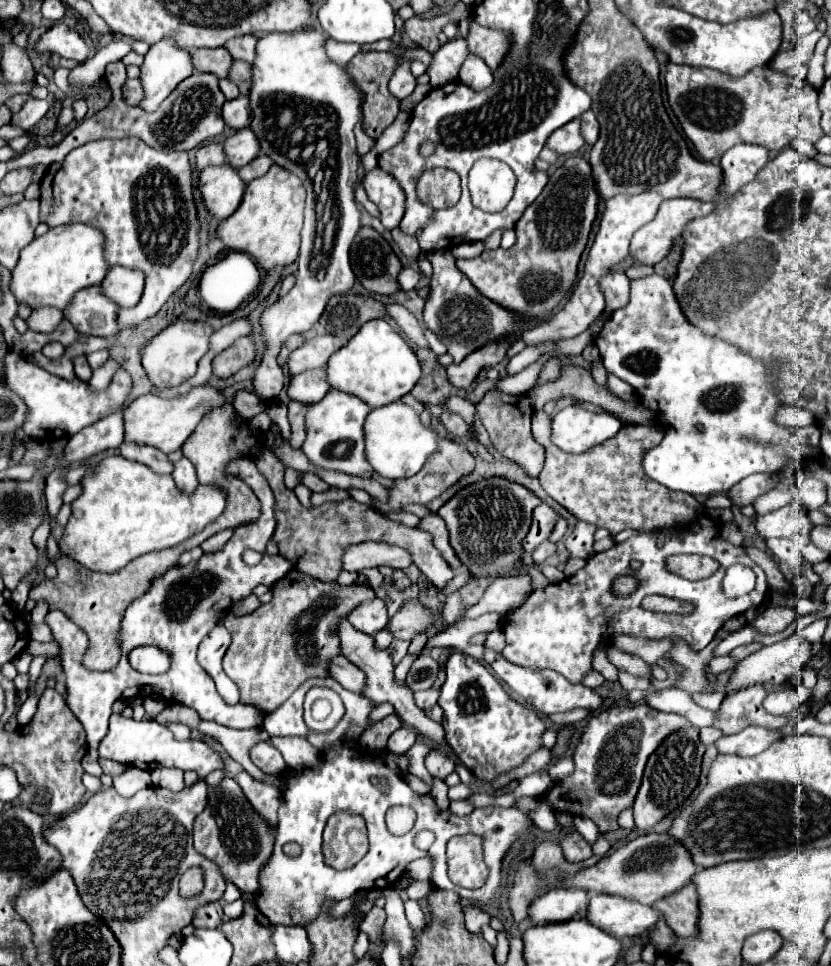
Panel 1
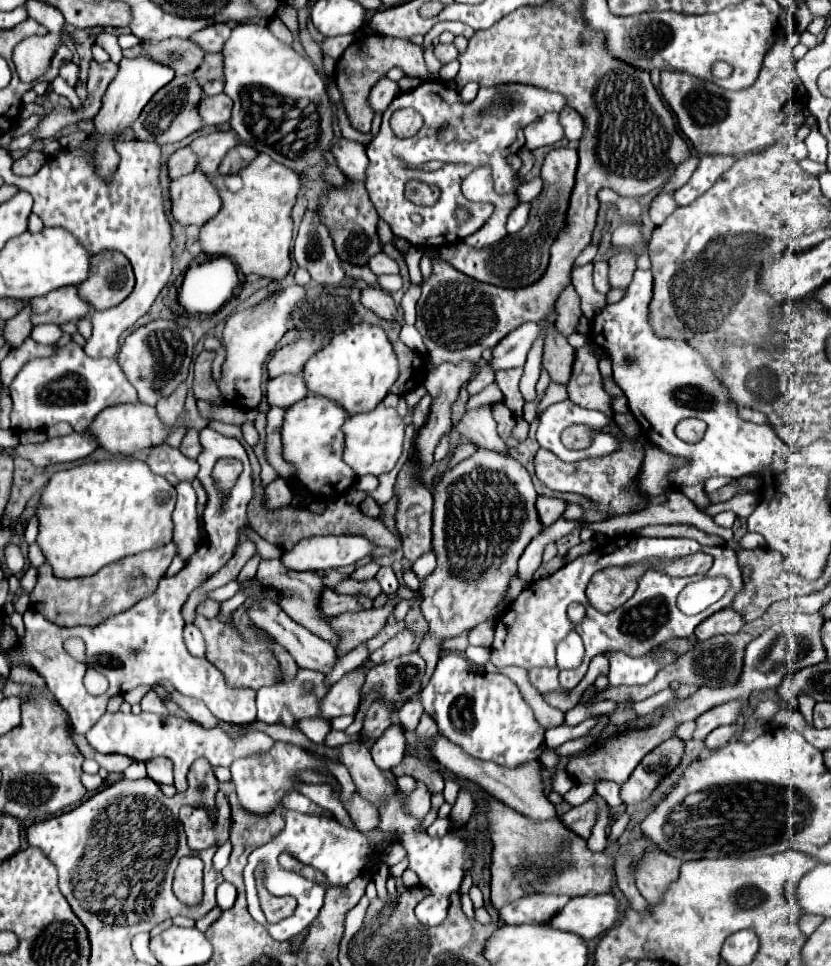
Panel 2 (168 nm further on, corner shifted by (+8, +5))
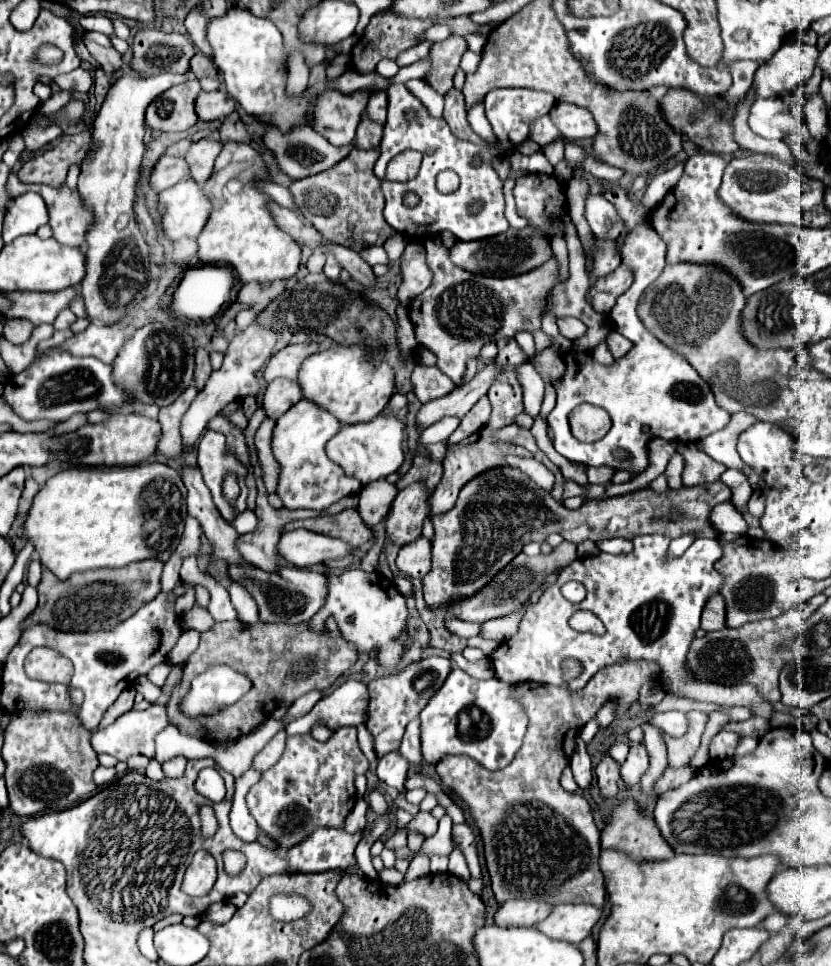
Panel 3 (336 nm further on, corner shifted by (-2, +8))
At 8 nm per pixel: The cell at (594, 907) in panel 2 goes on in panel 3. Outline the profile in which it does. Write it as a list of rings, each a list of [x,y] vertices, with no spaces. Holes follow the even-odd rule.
[[[558,904],[550,910],[548,918],[538,922],[534,928],[544,932],[548,938],[580,944],[580,940],[592,932],[600,916],[602,910],[590,904]]]

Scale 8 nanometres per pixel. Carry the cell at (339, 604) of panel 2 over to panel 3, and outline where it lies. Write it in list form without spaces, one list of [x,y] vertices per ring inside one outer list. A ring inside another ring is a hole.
[[[230,564],[226,570],[228,578],[240,586],[244,586],[258,604],[262,622],[282,622],[282,624],[300,624],[310,620],[318,608],[322,608],[322,600],[326,598],[326,576],[296,568],[296,566],[280,566],[274,572],[266,572],[254,564]]]

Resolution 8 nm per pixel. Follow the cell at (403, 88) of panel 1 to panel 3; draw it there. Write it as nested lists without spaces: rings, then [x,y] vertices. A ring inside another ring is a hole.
[[[378,92],[370,98],[368,108],[366,108],[366,116],[378,124],[386,122],[386,92]]]

